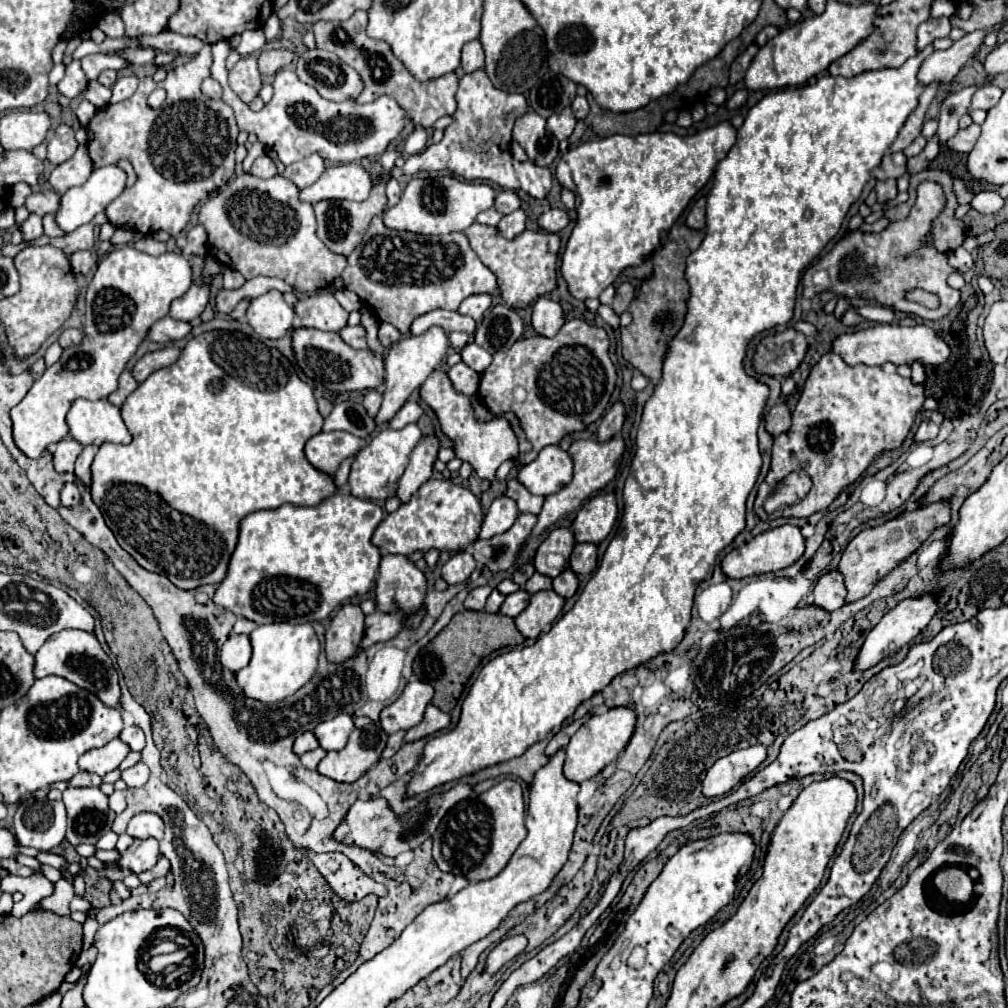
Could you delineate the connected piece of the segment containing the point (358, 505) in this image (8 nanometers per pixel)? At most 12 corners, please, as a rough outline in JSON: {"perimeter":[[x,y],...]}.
{"perimeter":[[382,508],[252,512],[214,602],[320,622],[372,588]]}

